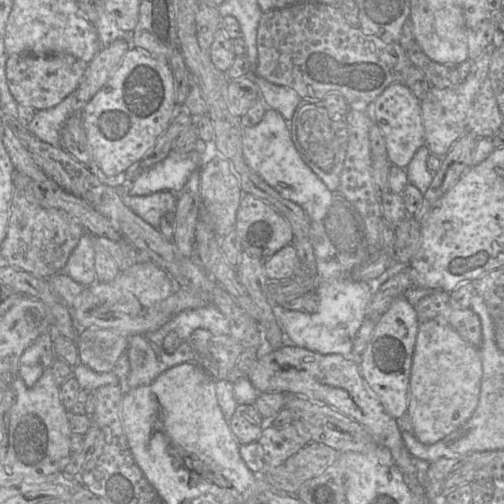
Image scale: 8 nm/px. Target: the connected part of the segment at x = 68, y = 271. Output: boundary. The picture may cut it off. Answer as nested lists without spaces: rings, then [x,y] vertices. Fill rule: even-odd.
[[[84,233],[71,252],[63,272],[83,287],[97,282],[95,250],[91,238]]]

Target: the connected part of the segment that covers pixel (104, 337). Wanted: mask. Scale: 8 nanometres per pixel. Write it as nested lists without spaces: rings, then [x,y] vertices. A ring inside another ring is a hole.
[[[80,329],[76,342],[79,354],[79,363],[98,373],[113,371],[119,357],[125,353],[128,348],[129,337],[130,336],[125,333],[112,329]]]

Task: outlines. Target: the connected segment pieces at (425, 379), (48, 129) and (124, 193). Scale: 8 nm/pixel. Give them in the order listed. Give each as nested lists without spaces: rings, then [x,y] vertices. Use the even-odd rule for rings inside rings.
[[[435,320],[421,322],[417,334],[410,374],[410,400],[407,412],[413,424],[413,434],[424,445],[433,445],[464,425],[479,402],[483,376],[479,348],[467,342],[452,327]]]
[[[74,91],[56,106],[49,109],[36,110],[28,129],[40,140],[52,146],[61,147],[60,131],[62,126],[70,116],[80,113],[84,104],[86,103],[78,101]]]
[[[122,185],[114,188],[126,206],[156,229],[160,227],[161,218],[165,214],[176,211],[177,196],[172,191],[134,196]]]

